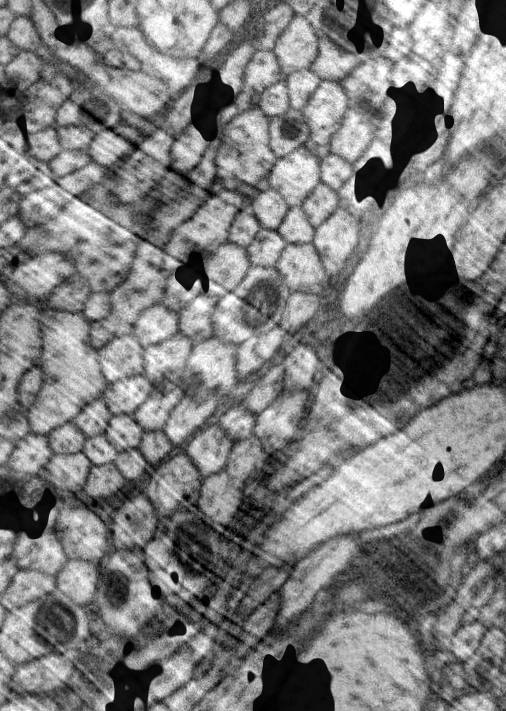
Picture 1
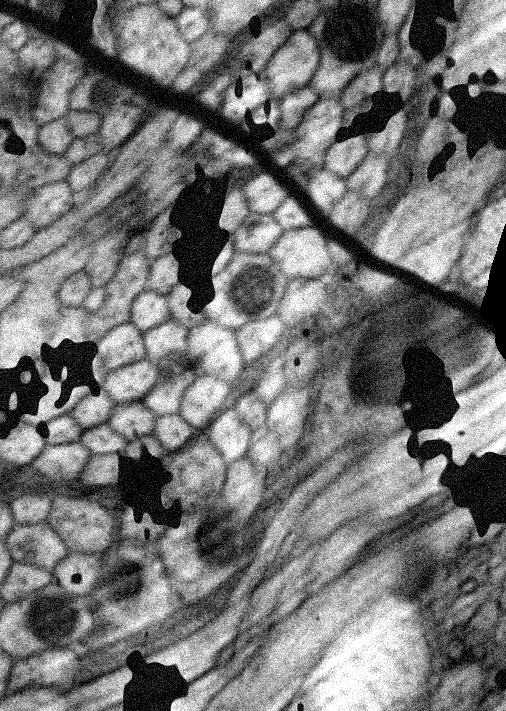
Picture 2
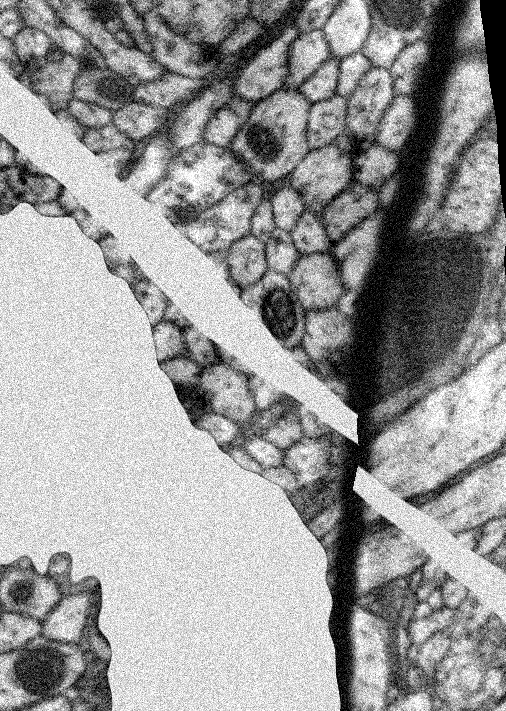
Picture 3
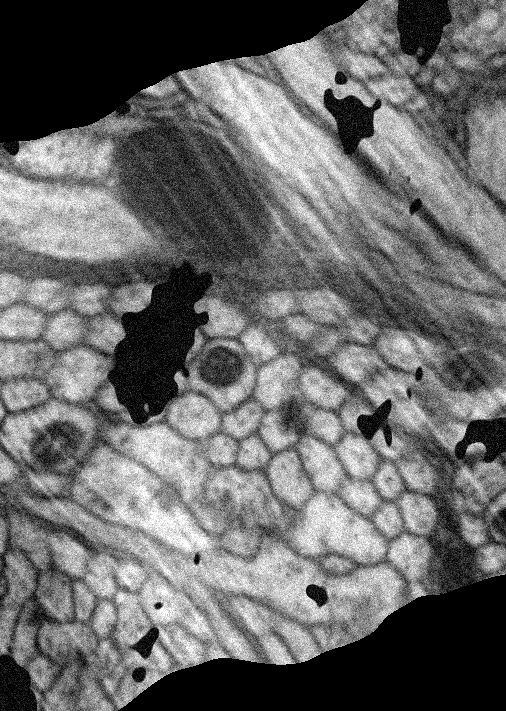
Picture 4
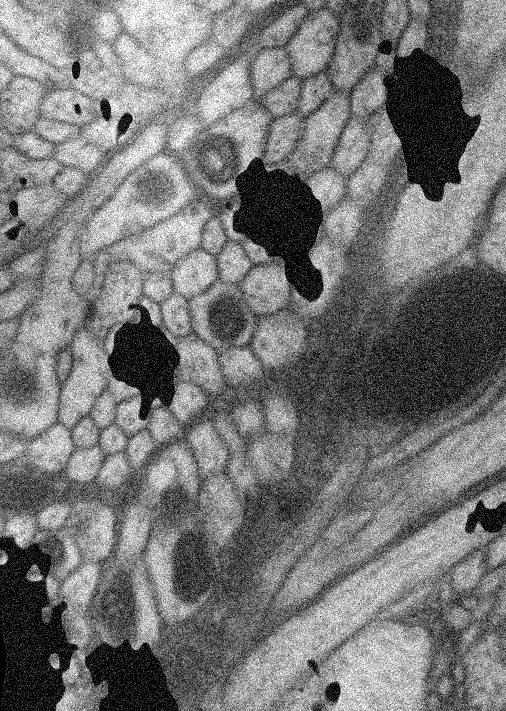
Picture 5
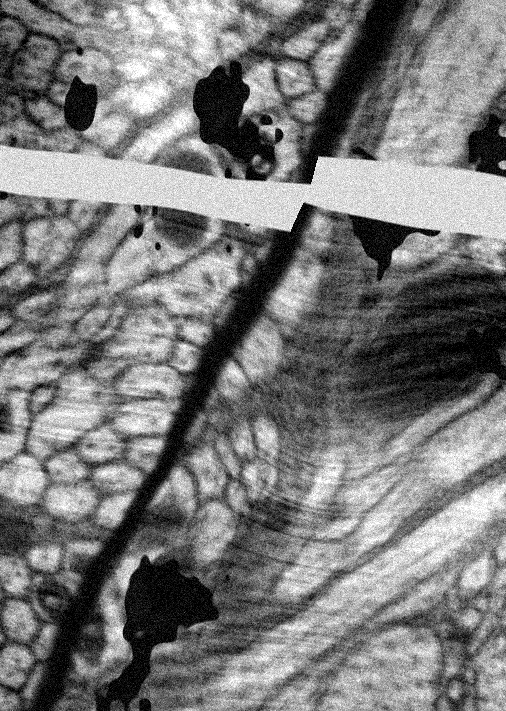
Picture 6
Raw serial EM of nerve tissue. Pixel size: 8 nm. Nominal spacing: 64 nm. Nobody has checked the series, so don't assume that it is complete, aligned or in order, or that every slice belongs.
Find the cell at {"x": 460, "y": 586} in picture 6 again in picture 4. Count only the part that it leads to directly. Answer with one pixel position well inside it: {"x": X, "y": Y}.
{"x": 398, "y": 89}

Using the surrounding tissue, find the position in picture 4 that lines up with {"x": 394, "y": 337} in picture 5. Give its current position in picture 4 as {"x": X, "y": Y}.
{"x": 188, "y": 224}

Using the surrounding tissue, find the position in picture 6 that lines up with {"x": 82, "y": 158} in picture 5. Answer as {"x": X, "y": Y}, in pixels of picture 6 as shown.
{"x": 103, "y": 131}

